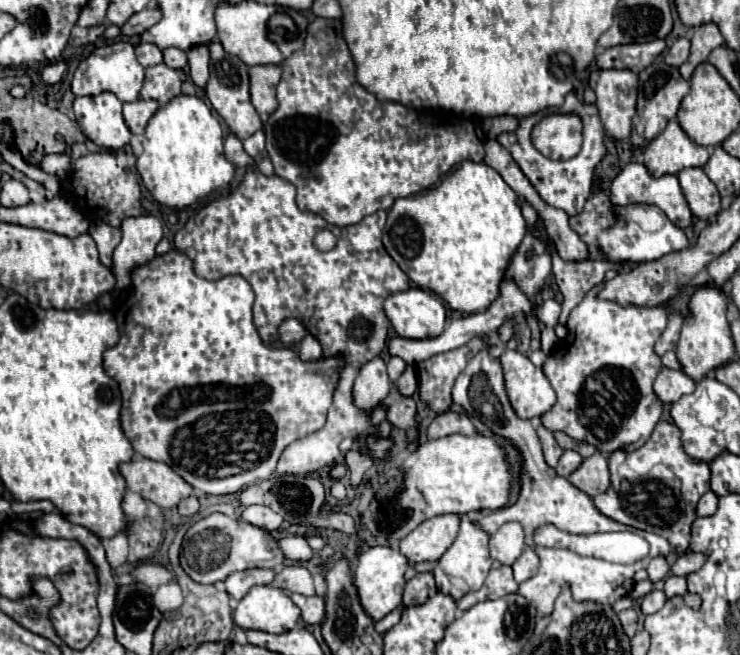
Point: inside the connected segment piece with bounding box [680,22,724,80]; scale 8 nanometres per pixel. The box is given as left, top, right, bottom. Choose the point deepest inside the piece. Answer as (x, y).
(707, 37)

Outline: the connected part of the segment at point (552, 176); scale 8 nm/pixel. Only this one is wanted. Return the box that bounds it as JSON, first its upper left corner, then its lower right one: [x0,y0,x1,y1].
[498,94,606,216]

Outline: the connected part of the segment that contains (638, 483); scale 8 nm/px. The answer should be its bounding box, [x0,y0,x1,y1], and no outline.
[594,420,710,554]

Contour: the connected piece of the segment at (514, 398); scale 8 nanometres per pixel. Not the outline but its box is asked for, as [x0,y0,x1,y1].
[500,350,556,418]

